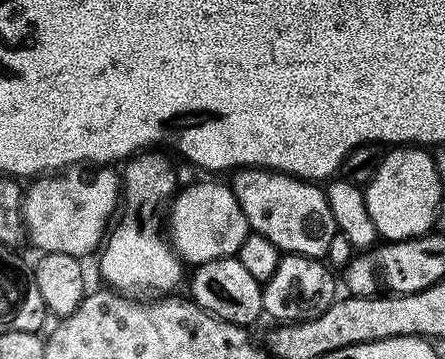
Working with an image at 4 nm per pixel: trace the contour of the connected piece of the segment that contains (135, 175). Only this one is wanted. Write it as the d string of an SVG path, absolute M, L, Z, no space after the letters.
M151 148L127 159L120 170L120 194L124 199L126 215L122 219L119 217L118 227L116 222L107 233L97 258L98 270L106 281L103 283L109 289L127 296L146 296L151 292L166 296L177 291L174 289L184 282L184 263L164 237L163 219L162 222L158 219L158 213L167 209L168 203L180 189L178 170L170 163L169 157L169 153Z

